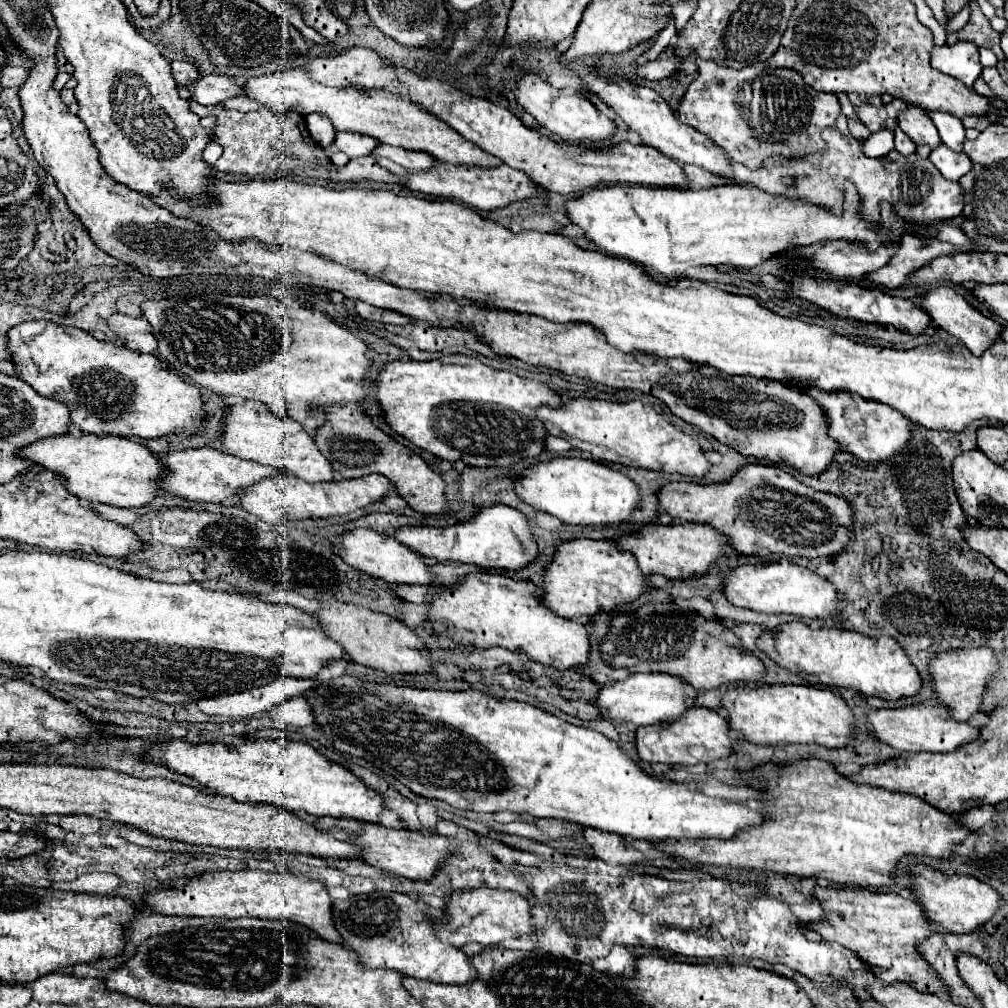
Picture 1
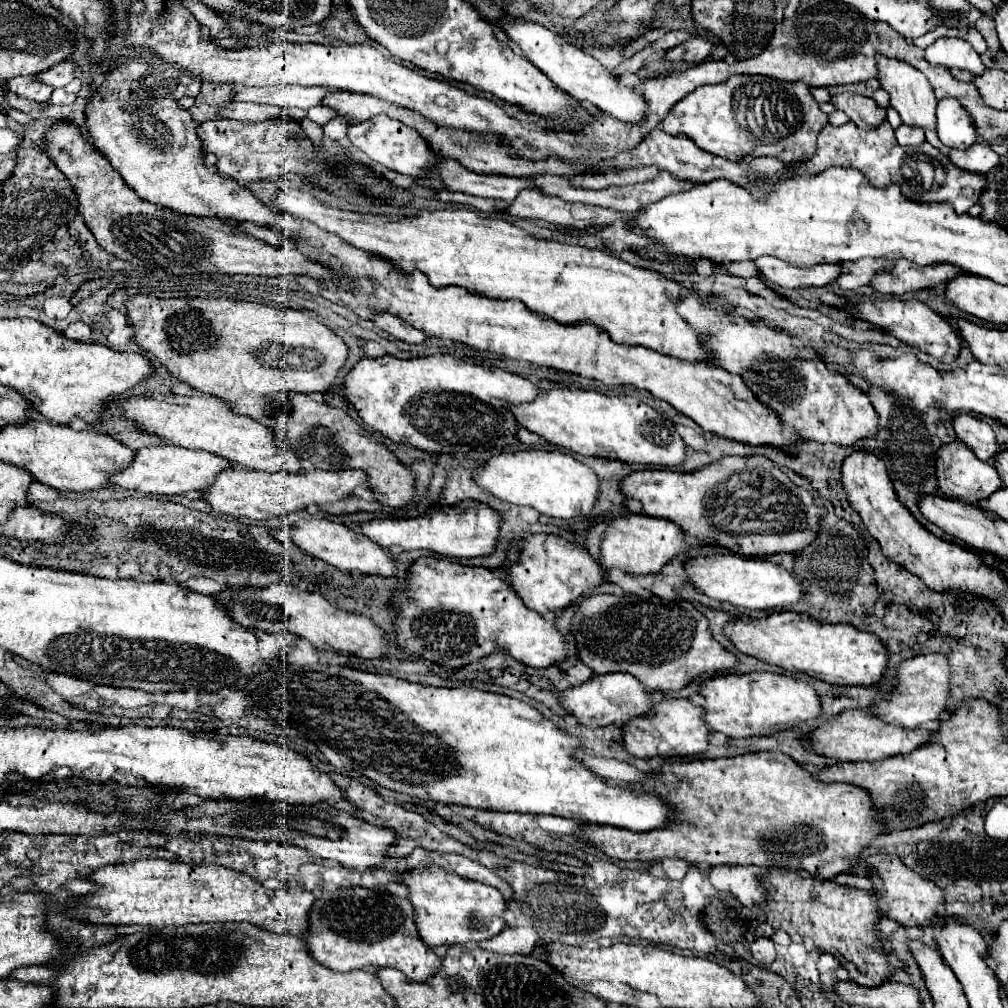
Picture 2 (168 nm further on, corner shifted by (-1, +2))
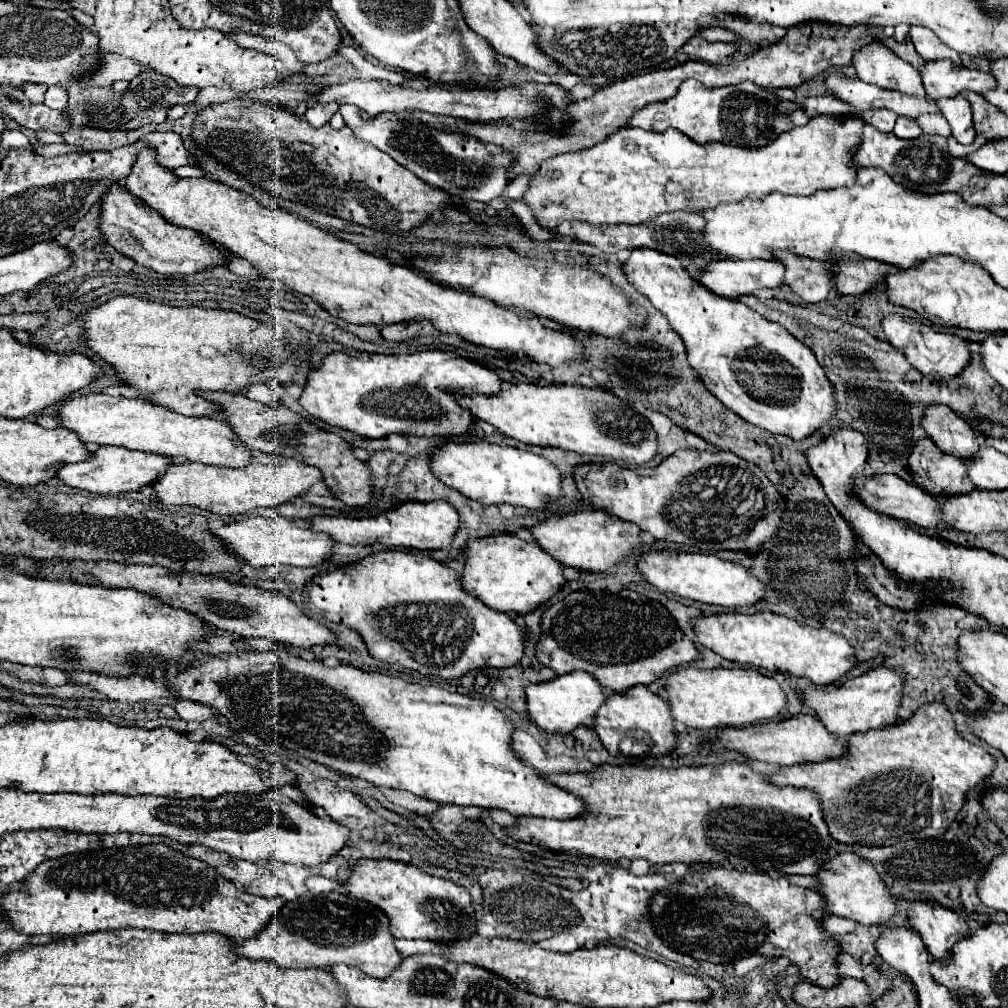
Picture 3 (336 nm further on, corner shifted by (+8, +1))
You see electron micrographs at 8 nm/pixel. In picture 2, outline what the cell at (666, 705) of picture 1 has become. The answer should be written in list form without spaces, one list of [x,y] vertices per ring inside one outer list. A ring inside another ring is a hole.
[[[593,674],[593,678],[589,678],[587,682],[563,690],[557,700],[567,714],[575,716],[579,724],[587,728],[599,728],[607,724],[623,726],[627,720],[645,714],[647,708],[651,710],[653,706],[649,690],[645,690],[631,674]]]

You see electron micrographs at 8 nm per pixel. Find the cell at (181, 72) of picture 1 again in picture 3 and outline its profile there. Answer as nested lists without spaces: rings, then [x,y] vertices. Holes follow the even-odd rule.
[[[146,71],[142,77],[134,77],[130,87],[122,93],[110,93],[102,87],[88,87],[88,85],[70,85],[68,87],[68,117],[76,125],[90,125],[90,127],[104,127],[104,129],[136,129],[146,123],[162,123],[168,115],[168,109],[178,105],[188,105],[196,99],[198,89],[194,87],[180,87],[170,77],[162,77],[160,73]]]

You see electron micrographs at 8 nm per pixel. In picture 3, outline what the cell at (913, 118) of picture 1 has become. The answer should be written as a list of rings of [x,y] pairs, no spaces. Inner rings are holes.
[[[870,43],[858,49],[858,53],[854,53],[854,69],[864,83],[918,99],[926,97],[920,73],[886,45]]]

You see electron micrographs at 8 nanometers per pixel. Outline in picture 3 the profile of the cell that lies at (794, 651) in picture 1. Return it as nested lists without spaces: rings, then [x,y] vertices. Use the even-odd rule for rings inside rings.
[[[770,611],[744,615],[744,613],[722,613],[710,617],[698,617],[694,621],[698,641],[718,653],[720,657],[736,663],[756,665],[768,671],[782,671],[796,677],[806,677],[816,685],[832,685],[856,667],[856,657],[850,653],[850,643],[840,633],[808,627],[790,617],[776,615]]]

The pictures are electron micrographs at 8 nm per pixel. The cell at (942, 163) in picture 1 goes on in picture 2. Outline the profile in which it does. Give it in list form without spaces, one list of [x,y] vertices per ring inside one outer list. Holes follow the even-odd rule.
[[[975,142],[967,150],[951,150],[951,162],[969,172],[989,172],[999,164],[999,156],[991,150],[989,144]]]

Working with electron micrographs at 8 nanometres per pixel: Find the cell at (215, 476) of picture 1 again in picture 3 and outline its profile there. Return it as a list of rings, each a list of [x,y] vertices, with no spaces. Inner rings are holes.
[[[100,447],[88,461],[64,465],[58,471],[58,477],[70,487],[86,489],[90,493],[100,495],[116,495],[116,493],[140,491],[148,485],[154,485],[154,481],[162,477],[162,473],[166,473],[168,465],[172,465],[172,457],[160,457],[158,453],[142,453],[126,447]]]

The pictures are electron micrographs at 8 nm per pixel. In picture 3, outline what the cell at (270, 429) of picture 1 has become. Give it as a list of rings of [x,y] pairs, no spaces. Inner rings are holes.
[[[88,393],[68,399],[58,415],[66,429],[72,429],[82,437],[84,443],[98,445],[120,445],[126,449],[138,449],[148,453],[168,455],[172,459],[198,461],[204,465],[218,467],[246,467],[250,465],[252,453],[230,433],[226,421],[214,417],[184,417],[162,405],[154,405],[146,399],[112,397],[104,393]]]

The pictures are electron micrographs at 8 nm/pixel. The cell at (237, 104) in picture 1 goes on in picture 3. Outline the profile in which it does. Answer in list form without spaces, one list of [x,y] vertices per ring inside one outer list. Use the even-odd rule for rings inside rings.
[[[330,103],[330,105],[316,105],[316,107],[310,107],[304,117],[308,123],[312,123],[314,127],[322,127],[330,121],[330,117],[338,111],[338,105],[336,103]]]

